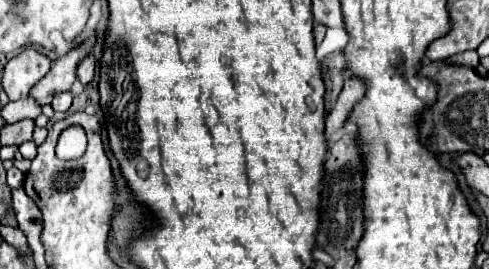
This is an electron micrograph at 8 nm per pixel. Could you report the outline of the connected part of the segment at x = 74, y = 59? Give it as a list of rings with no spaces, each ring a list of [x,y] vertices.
[[[71,50],[69,54],[57,58],[53,62],[53,68],[33,86],[33,92],[29,92],[29,96],[39,104],[45,106],[53,100],[55,94],[59,92],[67,92],[71,88],[71,84],[77,80],[77,62],[83,60],[89,52],[83,50]]]

